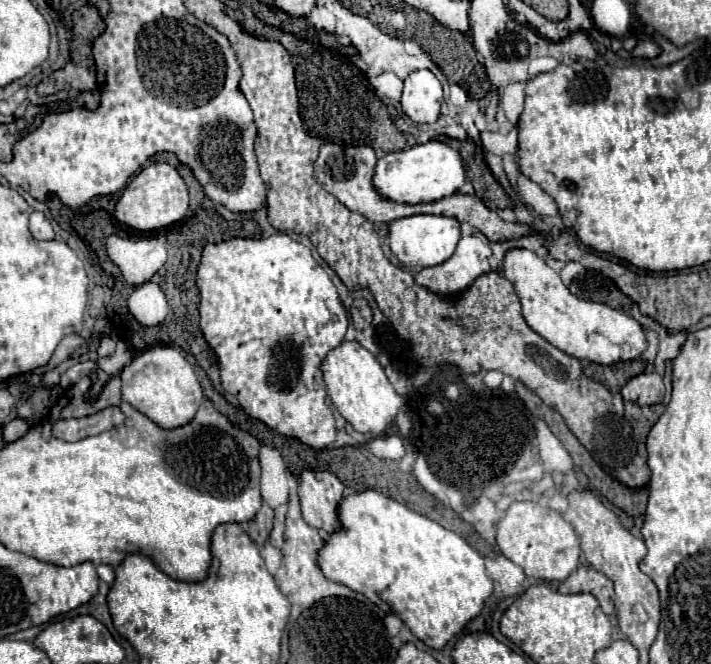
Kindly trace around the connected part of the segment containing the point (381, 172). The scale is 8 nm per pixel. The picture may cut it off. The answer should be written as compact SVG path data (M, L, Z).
M428 141L406 147L378 159L374 171L374 187L382 197L398 203L430 203L454 195L466 183L466 165L456 149L442 141Z

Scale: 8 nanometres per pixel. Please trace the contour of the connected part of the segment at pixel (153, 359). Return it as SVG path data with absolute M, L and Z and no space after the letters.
M155 344L137 354L132 363L120 371L120 379L122 401L130 403L162 429L178 429L190 423L204 399L192 365L186 361L181 349L171 345Z

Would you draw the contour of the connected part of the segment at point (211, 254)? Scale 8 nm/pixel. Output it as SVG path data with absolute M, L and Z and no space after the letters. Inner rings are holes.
M274 233L268 239L256 239L256 241L254 239L230 239L230 241L206 245L204 251L202 251L202 261L200 261L200 267L198 267L196 283L198 283L198 289L200 289L200 329L204 333L204 339L208 341L208 345L214 349L214 353L218 357L222 387L228 393L236 395L240 407L250 417L260 419L262 423L266 423L276 433L300 439L304 445L308 445L316 451L328 447L336 439L336 427L334 427L332 409L326 405L326 385L324 385L324 373L322 373L320 367L322 367L322 361L326 359L326 355L344 341L344 335L346 335L346 329L348 329L348 315L346 315L346 309L344 309L344 305L338 297L334 283L330 281L326 271L318 265L318 261L312 257L310 249L306 245L290 239L286 233Z

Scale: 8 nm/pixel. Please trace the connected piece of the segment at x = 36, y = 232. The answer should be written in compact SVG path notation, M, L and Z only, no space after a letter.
M34 211L30 215L30 233L38 241L52 241L54 239L54 231L52 231L50 221L38 211Z

